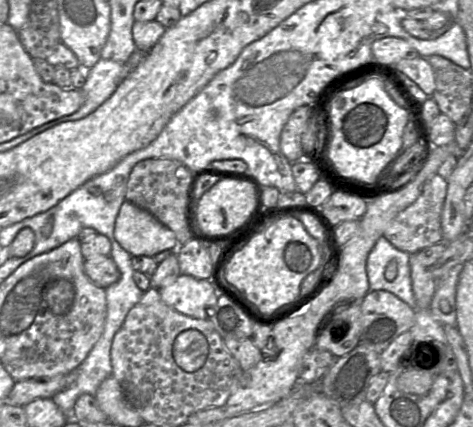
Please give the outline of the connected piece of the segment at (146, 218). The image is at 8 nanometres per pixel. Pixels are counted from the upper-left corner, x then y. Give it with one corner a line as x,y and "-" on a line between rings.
127,200
116,217
114,237
131,256
153,257
162,251
175,251
178,247
173,231
147,210

